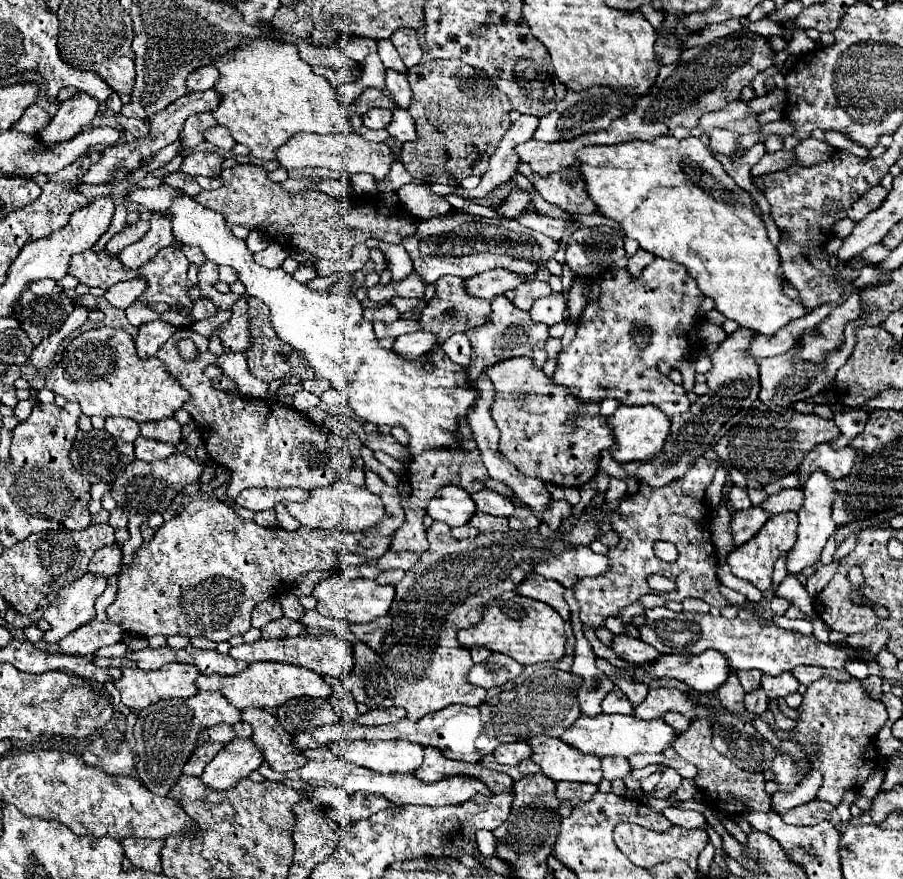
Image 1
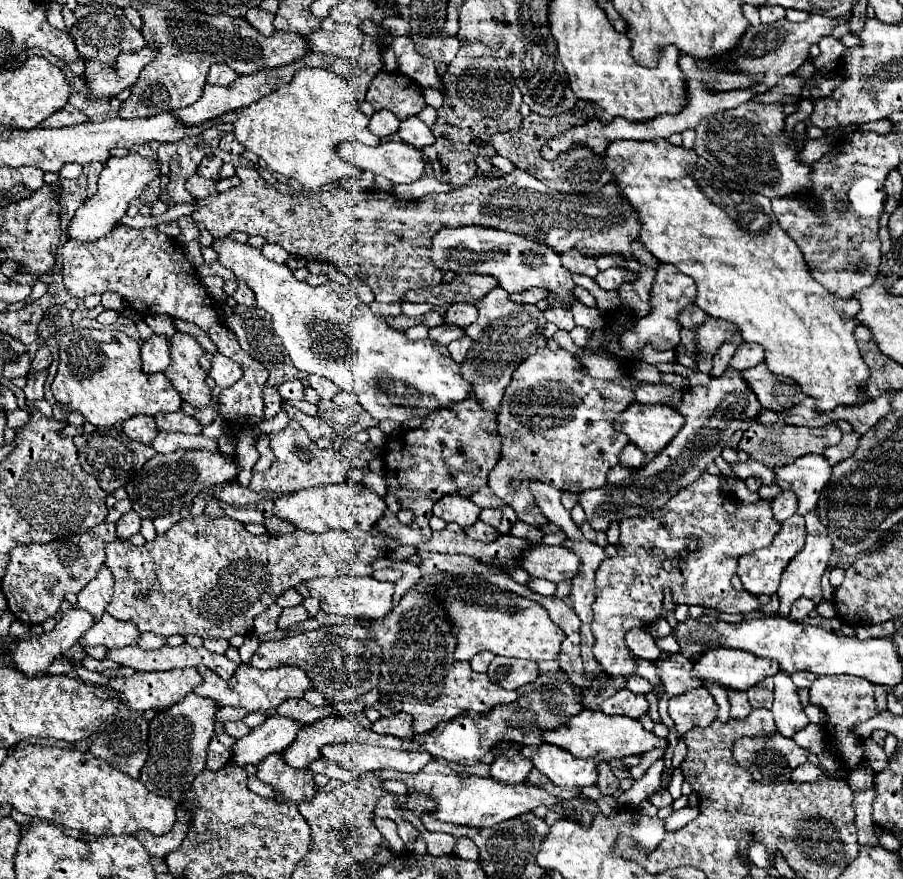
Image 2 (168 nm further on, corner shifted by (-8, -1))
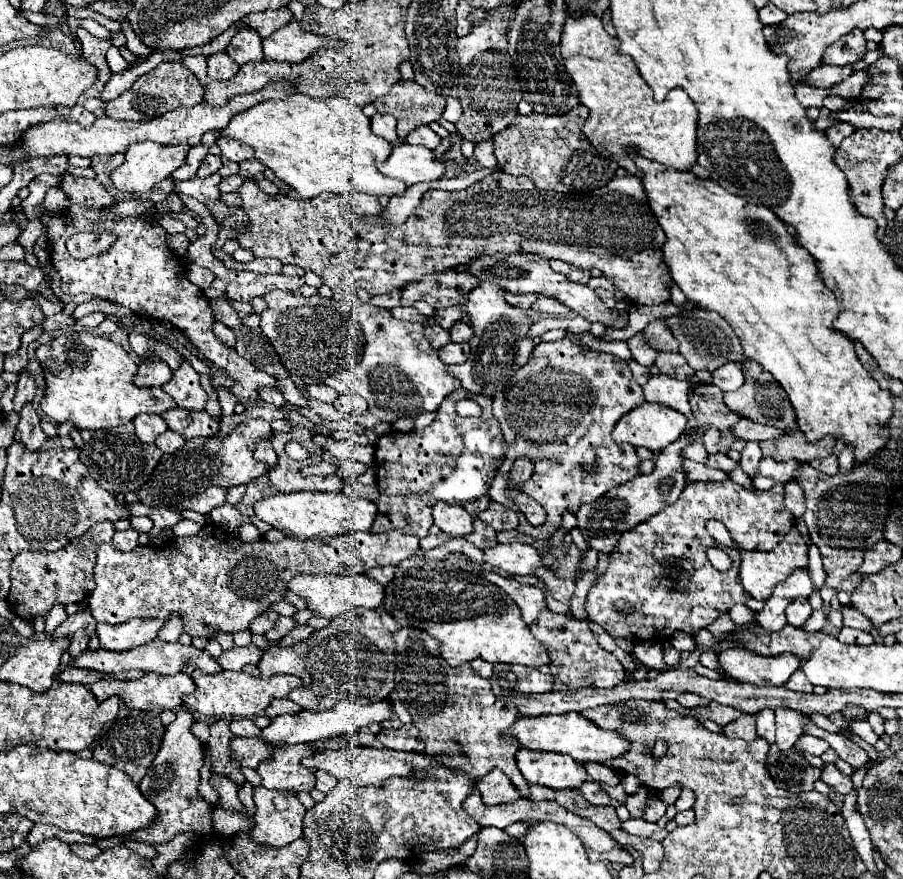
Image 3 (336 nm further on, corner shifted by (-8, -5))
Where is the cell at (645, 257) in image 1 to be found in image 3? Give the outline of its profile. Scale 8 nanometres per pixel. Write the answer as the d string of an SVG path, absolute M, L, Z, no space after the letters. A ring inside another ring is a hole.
M664 318L652 320L652 322L644 328L644 334L646 334L646 338L650 340L650 344L654 344L656 350L662 350L662 352L678 352L678 342L676 342L676 338L672 336L672 330L666 326Z

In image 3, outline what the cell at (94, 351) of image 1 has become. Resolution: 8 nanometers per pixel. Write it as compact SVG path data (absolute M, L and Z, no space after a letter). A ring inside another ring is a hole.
M68 332L42 344L36 350L36 358L46 376L46 394L40 408L58 424L72 422L78 430L114 428L132 422L142 412L162 414L176 408L176 402L162 388L134 386L132 378L138 366L128 352L110 338L90 332Z

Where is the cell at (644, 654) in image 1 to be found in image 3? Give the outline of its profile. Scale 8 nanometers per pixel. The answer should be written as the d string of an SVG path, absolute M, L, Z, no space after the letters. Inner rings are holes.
M690 692L680 694L676 700L678 700L682 706L686 706L686 708L692 708L692 706L704 706L704 704L708 704L708 700L706 700L706 698L696 696L696 694L690 694Z

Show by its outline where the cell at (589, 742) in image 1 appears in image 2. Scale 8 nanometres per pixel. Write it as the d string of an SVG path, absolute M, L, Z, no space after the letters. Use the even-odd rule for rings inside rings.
M584 708L568 726L558 726L556 730L544 730L544 742L560 746L574 754L576 758L592 758L596 762L608 762L608 760L620 760L634 754L644 754L652 748L666 748L668 742L658 738L652 732L646 732L642 724L628 716L608 716L600 710L588 710Z

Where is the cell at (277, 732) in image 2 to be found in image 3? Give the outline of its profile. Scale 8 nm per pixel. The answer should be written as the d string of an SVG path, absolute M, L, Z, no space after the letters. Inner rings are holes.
M342 700L334 708L324 712L302 712L294 716L278 716L266 726L260 734L260 738L270 746L284 746L284 744L300 744L300 742L316 742L322 738L334 738L342 734L356 734L360 728L372 724L372 722L384 722L394 714L392 706L382 702L374 702L370 706L354 706L352 700Z

